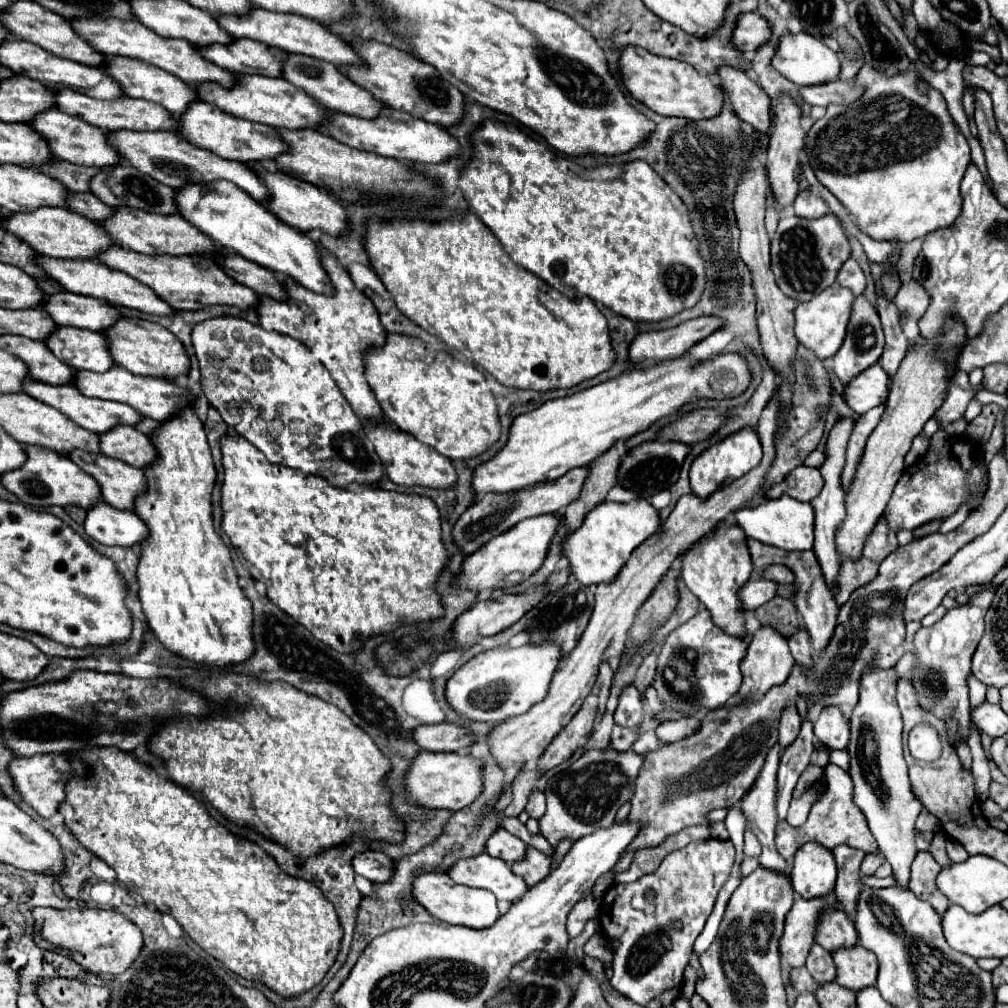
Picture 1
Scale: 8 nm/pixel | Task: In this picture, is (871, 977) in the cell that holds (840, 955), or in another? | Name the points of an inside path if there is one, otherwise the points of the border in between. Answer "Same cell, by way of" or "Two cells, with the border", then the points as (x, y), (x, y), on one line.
Same cell, by way of (853, 963)

